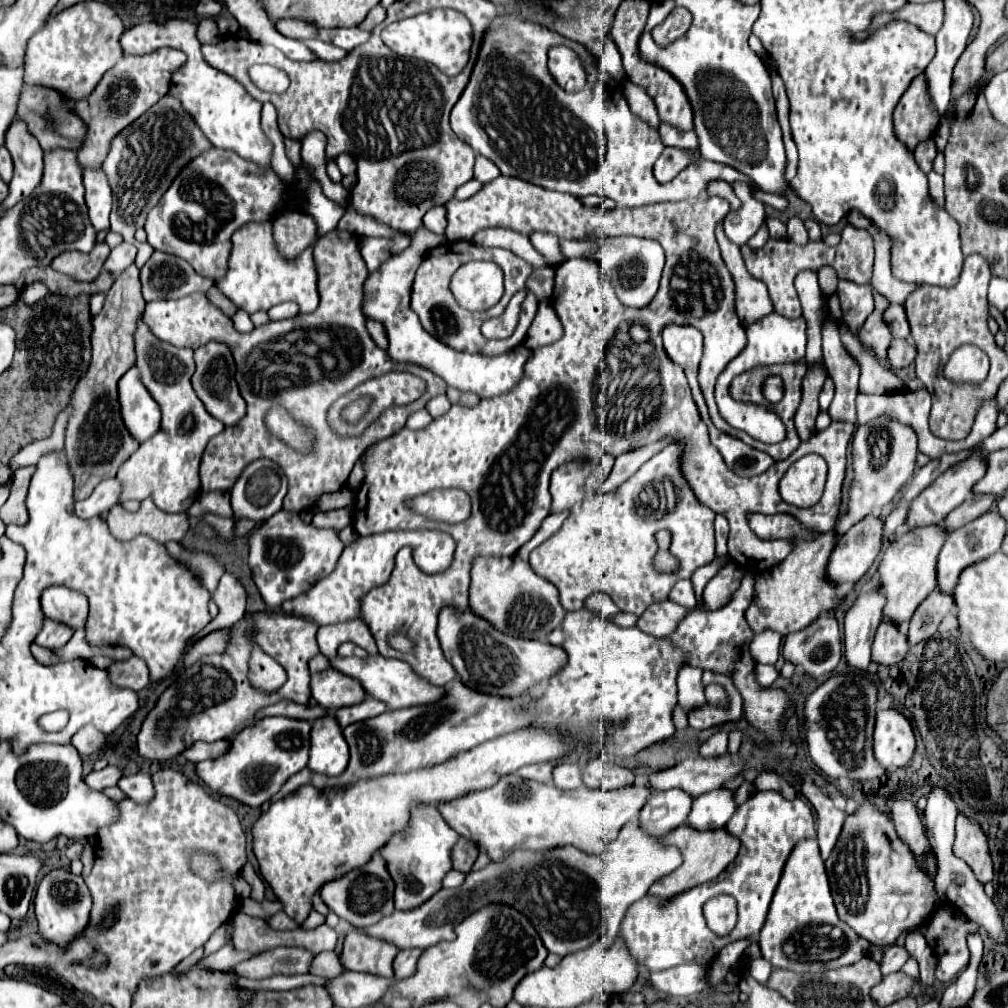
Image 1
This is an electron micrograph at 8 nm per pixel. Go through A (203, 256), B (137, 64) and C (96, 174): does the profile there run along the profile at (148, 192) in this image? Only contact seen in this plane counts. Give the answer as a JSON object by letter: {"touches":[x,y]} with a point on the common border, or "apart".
{"A":{"touches":[171,182]},"B":{"touches":[128,125]},"C":{"touches":[111,193]}}

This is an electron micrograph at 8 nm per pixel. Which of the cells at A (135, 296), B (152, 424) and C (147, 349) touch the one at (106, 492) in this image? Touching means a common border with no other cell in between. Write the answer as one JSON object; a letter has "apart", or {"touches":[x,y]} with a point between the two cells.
{"A":{"touches":[95,487]},"B":"apart","C":{"touches":[120,489]}}

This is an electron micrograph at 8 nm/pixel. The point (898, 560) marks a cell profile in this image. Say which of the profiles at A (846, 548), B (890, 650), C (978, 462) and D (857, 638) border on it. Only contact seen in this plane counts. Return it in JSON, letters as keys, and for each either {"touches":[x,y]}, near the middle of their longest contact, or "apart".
{"A":{"touches":[880,555]},"B":{"touches":[893,622]},"C":{"touches":[924,525]},"D":{"touches":[884,596]}}

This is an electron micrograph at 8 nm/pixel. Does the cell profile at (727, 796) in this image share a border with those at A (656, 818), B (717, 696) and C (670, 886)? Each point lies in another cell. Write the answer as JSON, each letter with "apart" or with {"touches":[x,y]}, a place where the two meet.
{"A":{"touches":[690,810]},"B":"apart","C":{"touches":[703,829]}}

